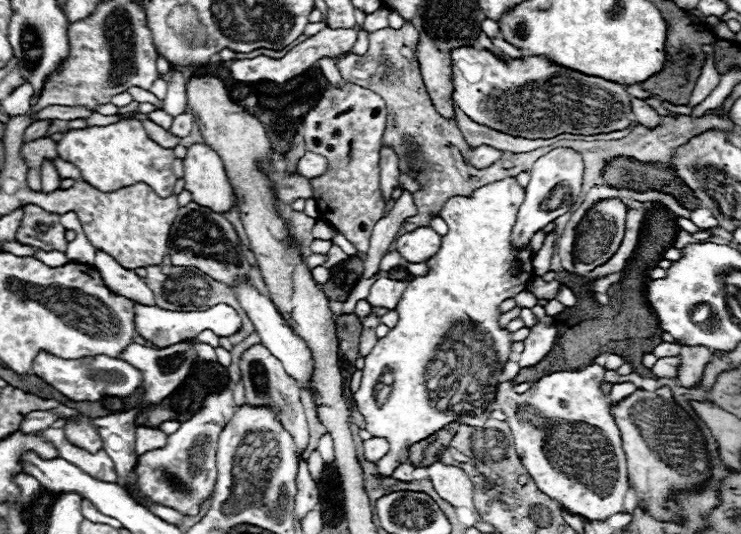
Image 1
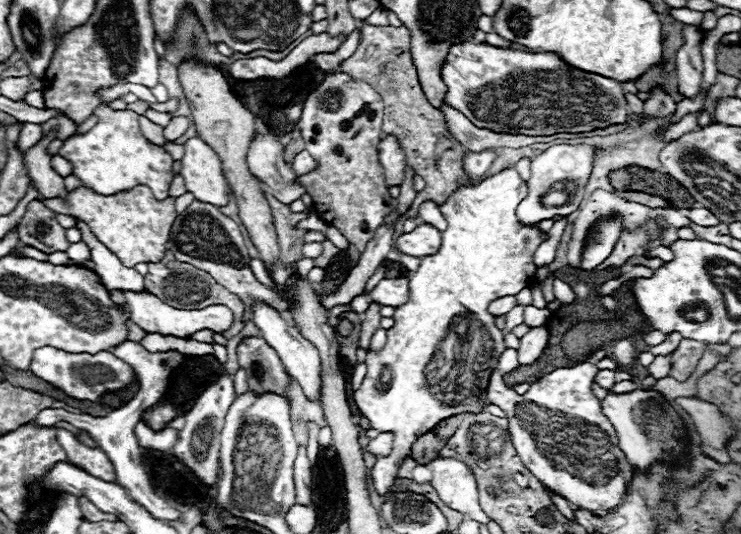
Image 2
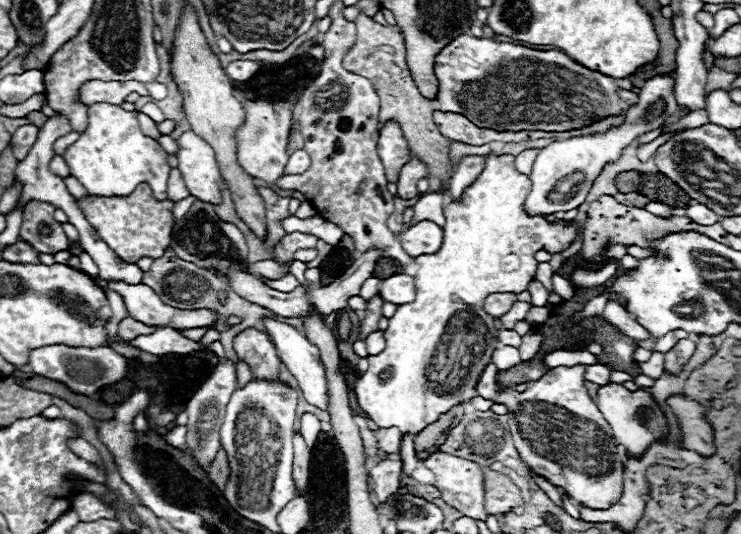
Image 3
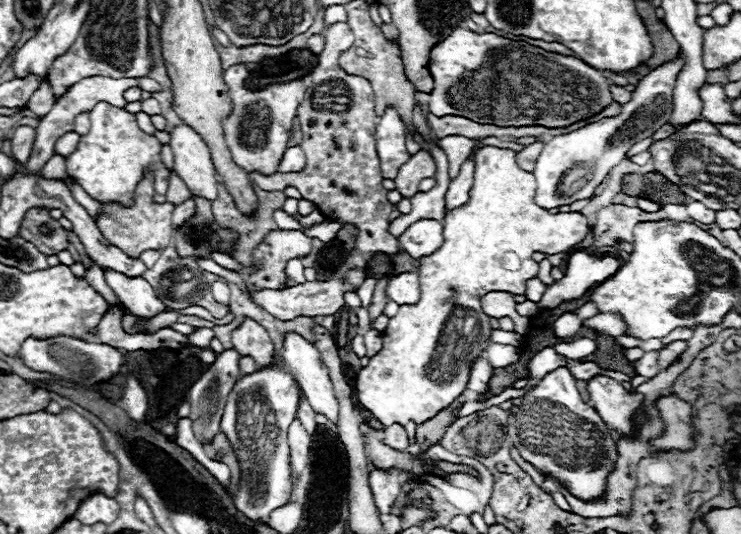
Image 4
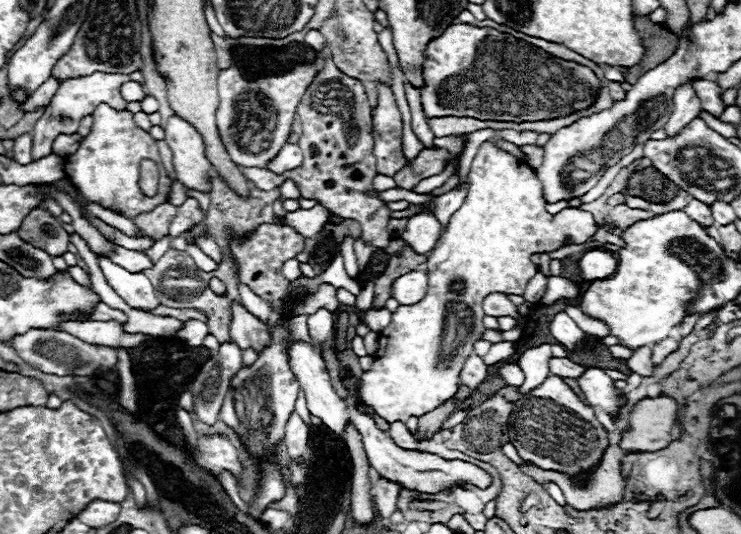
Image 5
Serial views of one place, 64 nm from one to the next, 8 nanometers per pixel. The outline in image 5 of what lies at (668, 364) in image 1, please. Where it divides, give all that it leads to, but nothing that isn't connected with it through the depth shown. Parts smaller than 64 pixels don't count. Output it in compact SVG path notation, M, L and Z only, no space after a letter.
M648 346L636 350L636 354L632 358L626 360L628 368L640 376L650 376L654 372L654 364L652 364L652 350Z

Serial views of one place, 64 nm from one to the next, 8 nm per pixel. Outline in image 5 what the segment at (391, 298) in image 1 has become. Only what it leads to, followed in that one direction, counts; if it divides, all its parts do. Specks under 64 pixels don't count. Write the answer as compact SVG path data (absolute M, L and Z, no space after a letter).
M412 270L392 284L392 298L398 300L398 304L416 304L426 294L426 270Z

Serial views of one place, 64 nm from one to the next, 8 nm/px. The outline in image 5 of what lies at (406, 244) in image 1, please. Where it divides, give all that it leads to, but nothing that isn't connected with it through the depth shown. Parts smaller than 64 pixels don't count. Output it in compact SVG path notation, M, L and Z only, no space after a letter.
M416 214L408 220L406 230L402 234L402 240L416 252L416 254L428 254L436 248L440 240L442 224L432 214Z

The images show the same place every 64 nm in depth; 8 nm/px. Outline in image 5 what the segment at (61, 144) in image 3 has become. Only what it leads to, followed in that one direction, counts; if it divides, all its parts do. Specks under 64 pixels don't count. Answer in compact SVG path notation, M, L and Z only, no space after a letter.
M78 133L74 134L61 134L54 140L54 146L52 146L52 152L58 154L58 156L70 156L72 152L76 152L82 136Z

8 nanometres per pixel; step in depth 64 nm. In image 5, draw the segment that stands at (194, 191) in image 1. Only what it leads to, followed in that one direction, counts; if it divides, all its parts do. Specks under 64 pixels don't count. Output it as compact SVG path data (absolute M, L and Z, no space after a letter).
M172 116L166 126L166 144L170 146L174 154L174 170L176 178L192 190L198 192L212 192L212 182L210 182L210 170L212 164L206 158L206 146L202 136L182 120L180 116Z

